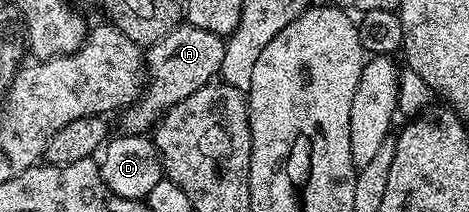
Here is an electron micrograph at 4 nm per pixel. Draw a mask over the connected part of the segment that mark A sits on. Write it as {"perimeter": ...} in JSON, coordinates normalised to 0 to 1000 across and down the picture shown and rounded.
{"perimeter":[[[388,104],[365,137],[343,189],[316,212],[307,250],[313,392],[305,429],[273,509],[256,533],[258,585],[269,627],[309,632],[352,542],[354,519],[390,481],[433,406],[456,392],[475,311],[480,189],[450,142],[424,142],[424,123]]]}

